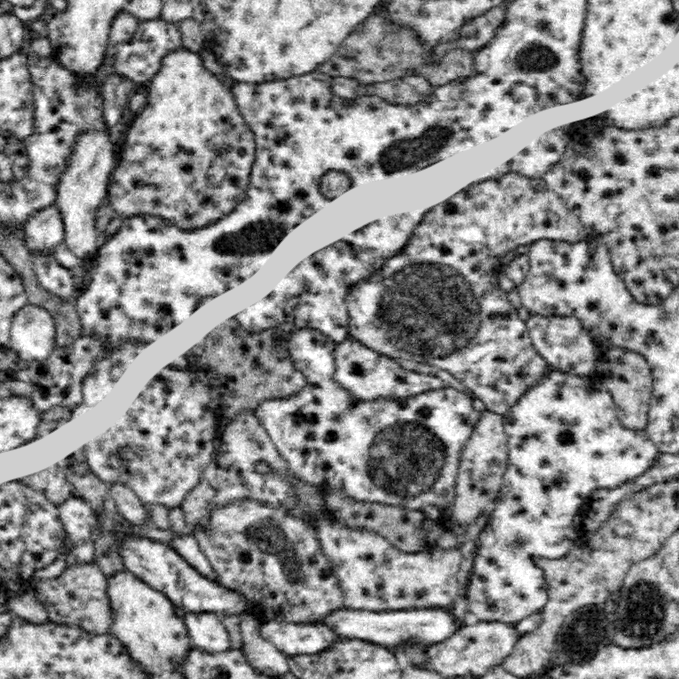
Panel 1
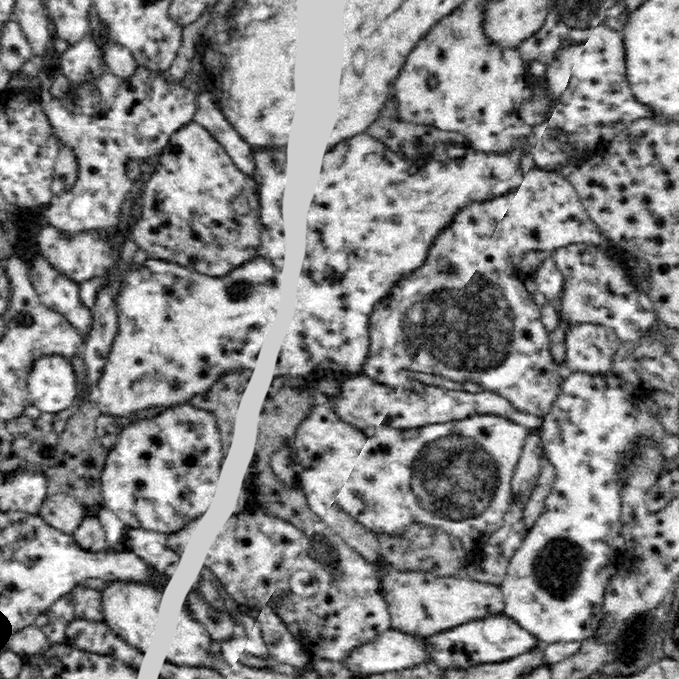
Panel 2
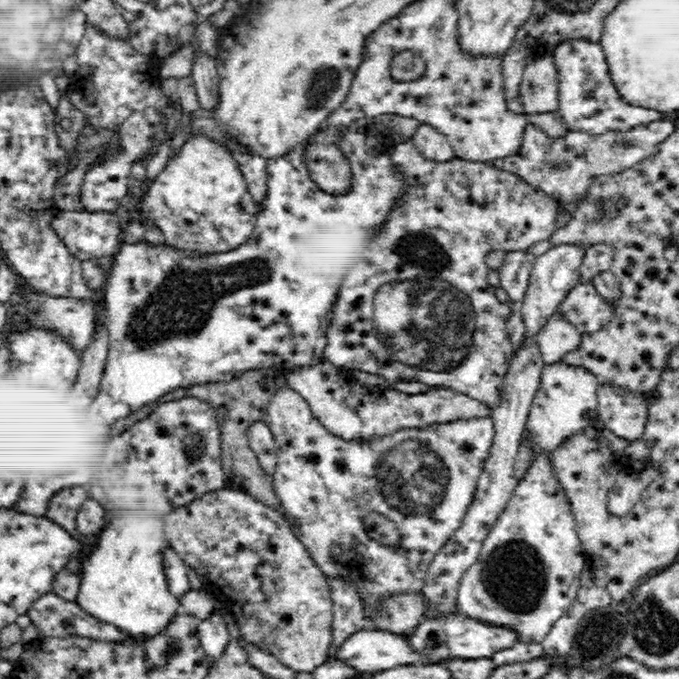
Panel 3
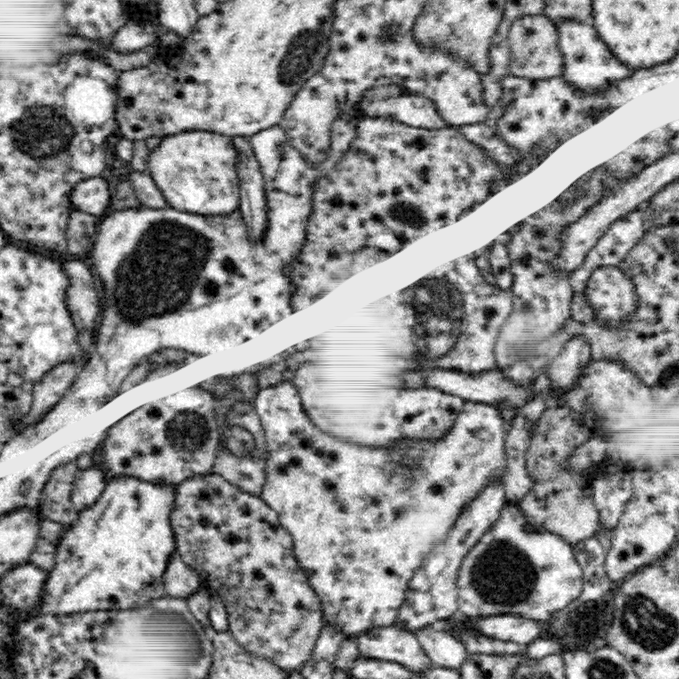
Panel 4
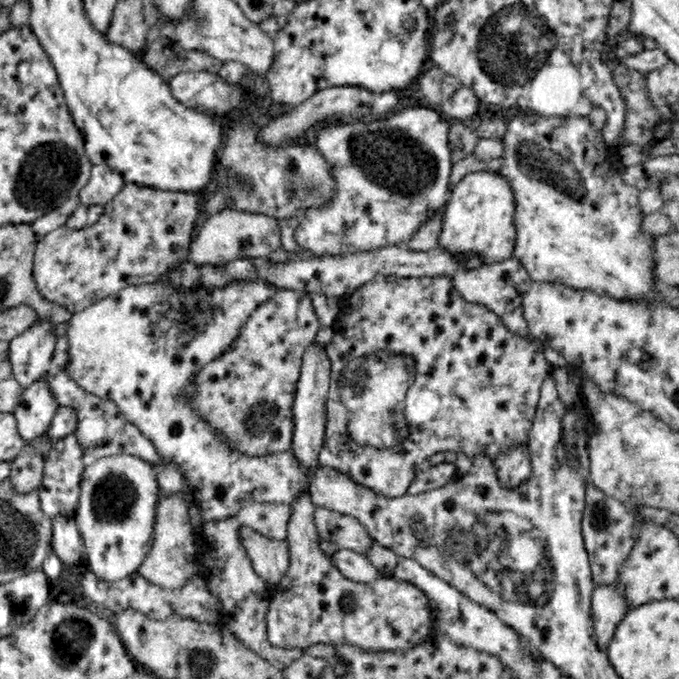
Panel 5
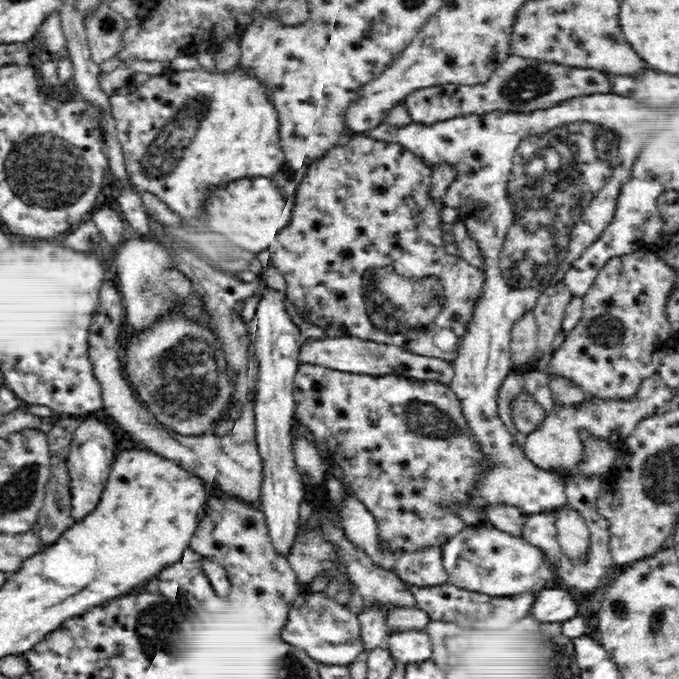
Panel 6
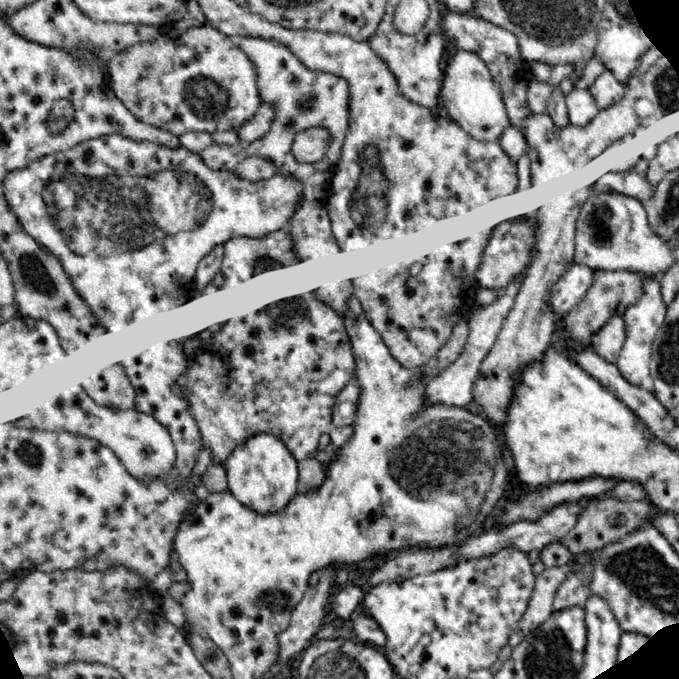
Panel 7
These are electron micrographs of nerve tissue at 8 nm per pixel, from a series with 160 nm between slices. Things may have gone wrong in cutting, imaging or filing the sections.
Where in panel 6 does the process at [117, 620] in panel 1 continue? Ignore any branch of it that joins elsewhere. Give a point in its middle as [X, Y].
[146, 515]

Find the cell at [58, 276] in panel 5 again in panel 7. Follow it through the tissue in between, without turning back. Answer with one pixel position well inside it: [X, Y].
[611, 292]

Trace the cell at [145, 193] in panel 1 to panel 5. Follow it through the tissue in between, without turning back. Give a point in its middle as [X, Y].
[481, 216]

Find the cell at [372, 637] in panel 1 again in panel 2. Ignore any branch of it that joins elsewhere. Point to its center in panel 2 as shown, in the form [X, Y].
[496, 638]

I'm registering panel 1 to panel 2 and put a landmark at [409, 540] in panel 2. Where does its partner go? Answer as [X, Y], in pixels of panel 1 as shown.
[359, 523]

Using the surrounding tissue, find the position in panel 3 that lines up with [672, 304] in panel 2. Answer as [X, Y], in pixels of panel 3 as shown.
[645, 308]

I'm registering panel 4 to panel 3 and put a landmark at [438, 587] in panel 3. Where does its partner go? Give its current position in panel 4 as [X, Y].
[433, 577]

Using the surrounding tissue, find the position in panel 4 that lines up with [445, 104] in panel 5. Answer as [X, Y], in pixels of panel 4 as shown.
[101, 216]

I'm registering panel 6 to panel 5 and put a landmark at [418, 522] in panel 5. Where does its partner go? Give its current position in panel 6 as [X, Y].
[527, 259]

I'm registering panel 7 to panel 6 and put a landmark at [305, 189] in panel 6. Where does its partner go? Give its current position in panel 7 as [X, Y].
[236, 450]

